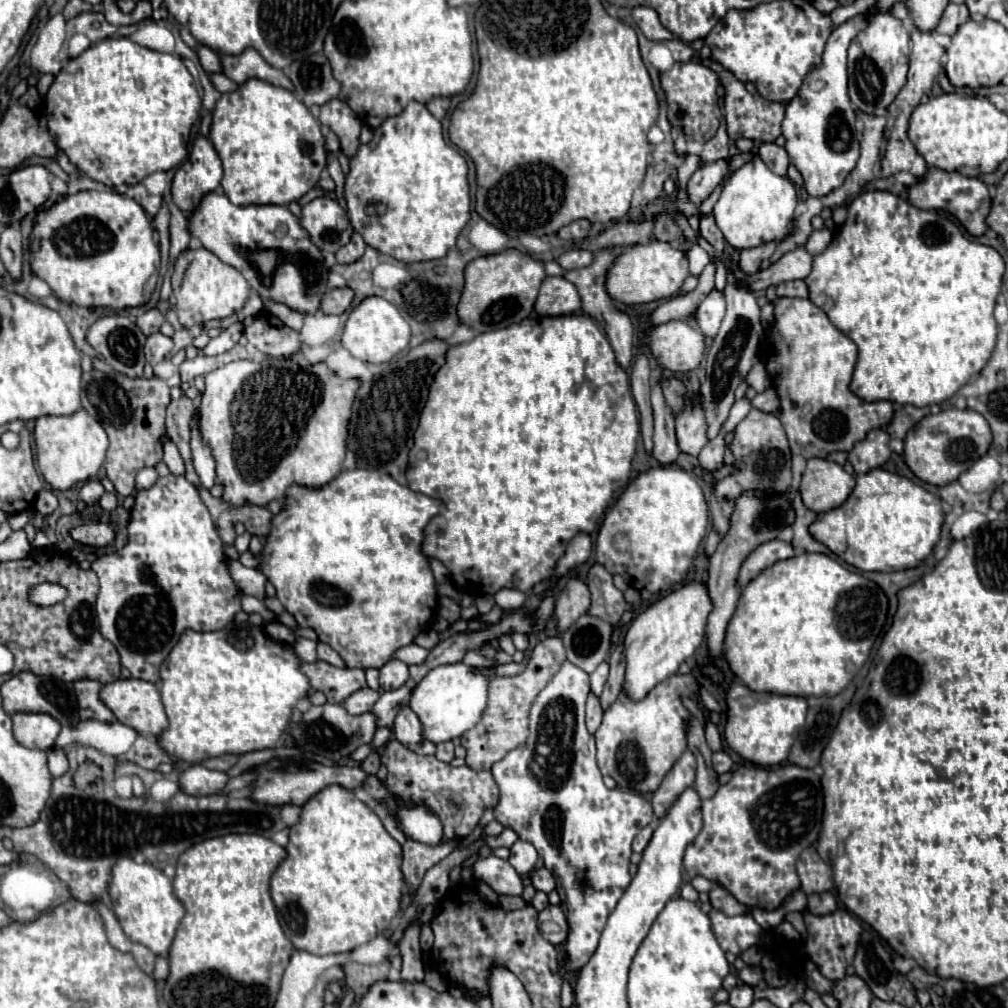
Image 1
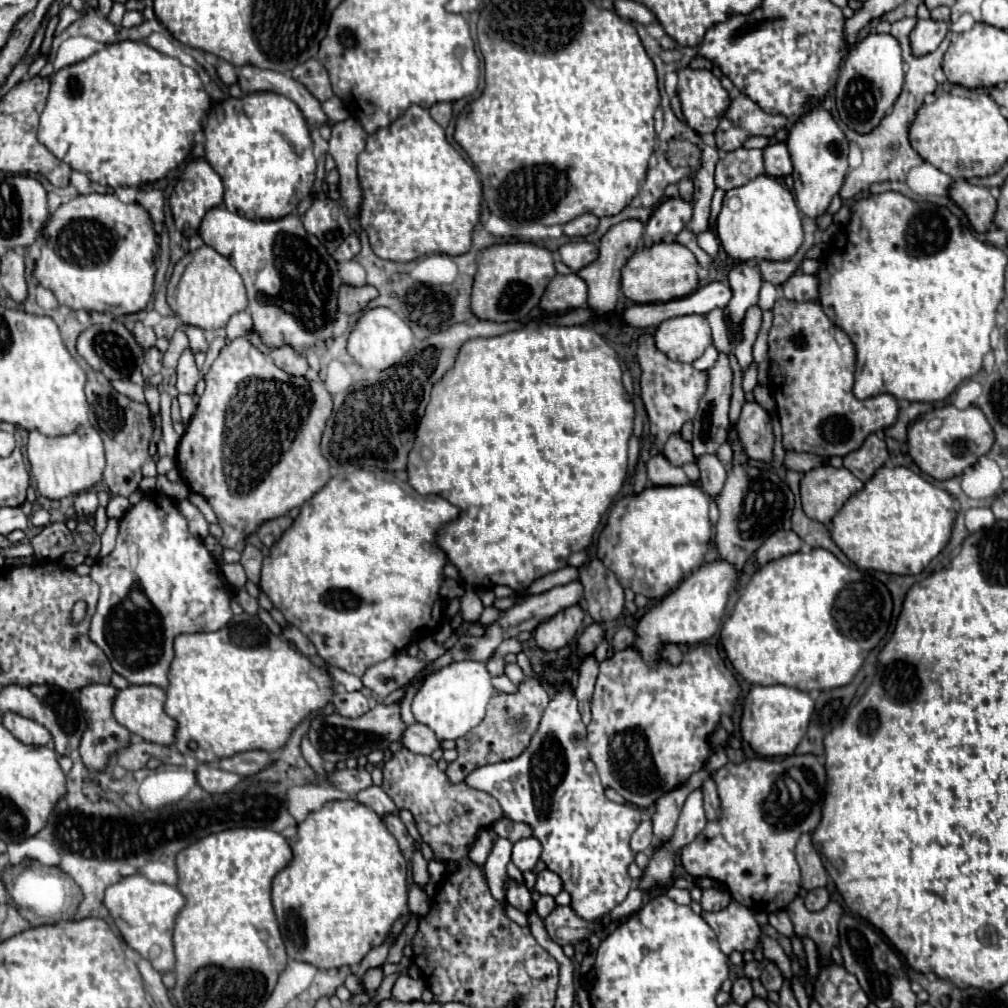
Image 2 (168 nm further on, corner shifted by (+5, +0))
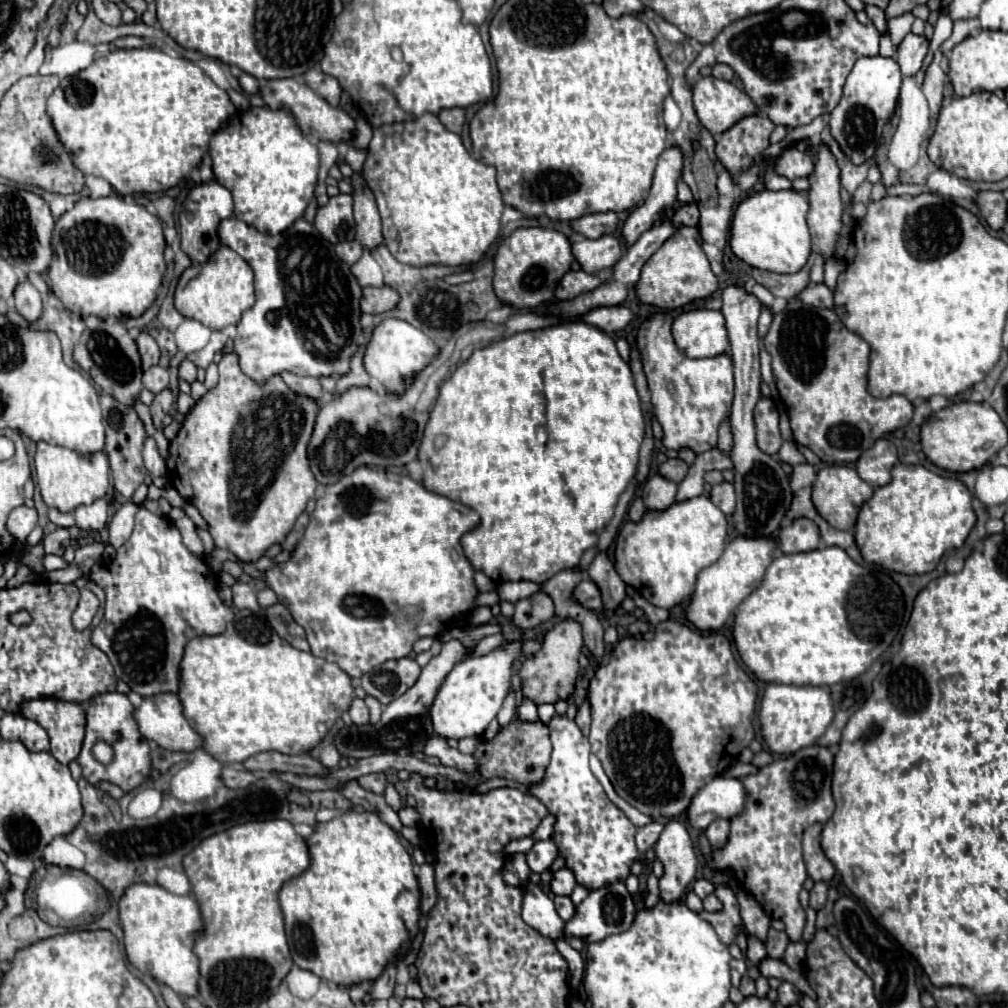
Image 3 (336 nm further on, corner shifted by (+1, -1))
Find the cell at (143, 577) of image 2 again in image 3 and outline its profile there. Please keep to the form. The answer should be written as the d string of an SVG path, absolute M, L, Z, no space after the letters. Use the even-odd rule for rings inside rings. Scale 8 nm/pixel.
M144 507L136 513L136 525L130 539L116 551L116 557L94 573L90 581L100 585L106 593L104 617L100 625L92 631L92 643L102 649L116 677L122 679L132 691L142 697L156 693L176 693L178 691L178 665L182 661L184 645L198 635L218 635L234 619L234 611L228 609L218 595L218 581L210 579L212 571L206 561L186 549L180 531L172 527L168 517L156 515Z

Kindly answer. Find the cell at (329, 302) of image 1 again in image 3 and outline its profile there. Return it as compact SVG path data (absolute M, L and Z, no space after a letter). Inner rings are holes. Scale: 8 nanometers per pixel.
M364 287L360 299L362 313L384 313L396 307L398 293L390 287Z

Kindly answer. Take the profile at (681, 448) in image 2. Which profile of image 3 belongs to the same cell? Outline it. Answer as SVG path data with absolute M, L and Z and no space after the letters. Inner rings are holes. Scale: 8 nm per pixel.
M670 457L670 459L666 459L666 461L660 465L660 473L662 473L664 477L676 481L676 483L680 483L680 481L684 479L686 471L688 471L688 465L686 465L682 459L678 459L678 457Z

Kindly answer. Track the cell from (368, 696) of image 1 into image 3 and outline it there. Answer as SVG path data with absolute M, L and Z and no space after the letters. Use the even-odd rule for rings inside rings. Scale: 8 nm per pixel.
M354 697L352 703L350 703L348 713L350 713L350 719L352 719L354 725L366 725L368 723L368 707L366 707L364 699Z

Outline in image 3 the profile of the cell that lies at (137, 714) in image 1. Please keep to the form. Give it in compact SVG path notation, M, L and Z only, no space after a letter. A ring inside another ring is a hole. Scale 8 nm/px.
M160 693L142 699L142 705L132 713L140 733L168 751L194 751L202 745L200 735L190 729L182 715L178 695Z

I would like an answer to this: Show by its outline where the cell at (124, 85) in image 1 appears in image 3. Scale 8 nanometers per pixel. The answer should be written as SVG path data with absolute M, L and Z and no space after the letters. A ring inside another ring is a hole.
M156 49L110 51L80 73L62 79L46 105L54 131L72 157L72 163L84 175L106 179L120 195L158 193L174 187L200 165L202 155L208 151L210 135L218 131L234 111L236 107L230 103L228 93L198 65Z

